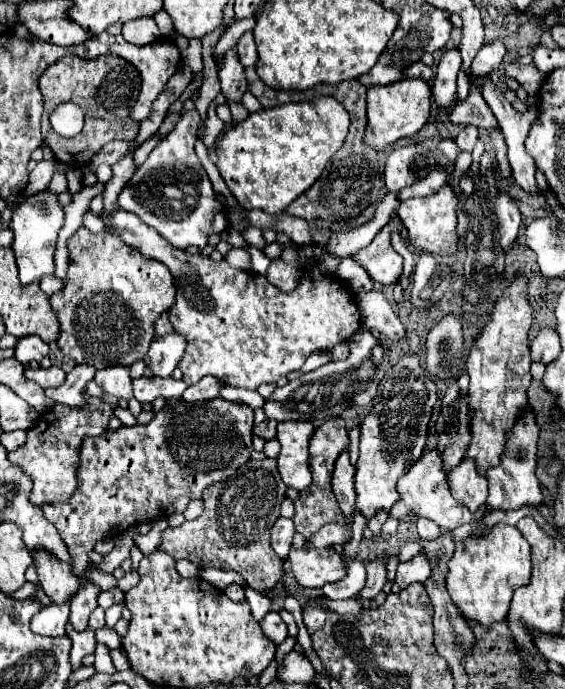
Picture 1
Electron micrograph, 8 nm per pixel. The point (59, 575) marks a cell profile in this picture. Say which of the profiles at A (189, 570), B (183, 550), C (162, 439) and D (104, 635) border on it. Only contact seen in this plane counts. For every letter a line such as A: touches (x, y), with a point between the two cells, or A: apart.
A: apart
B: apart
C: touches (72, 569)
D: apart

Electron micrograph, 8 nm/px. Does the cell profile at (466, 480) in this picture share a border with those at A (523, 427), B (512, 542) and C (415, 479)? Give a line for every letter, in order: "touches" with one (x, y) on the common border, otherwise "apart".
A: touches (488, 487)
B: apart
C: touches (459, 499)

